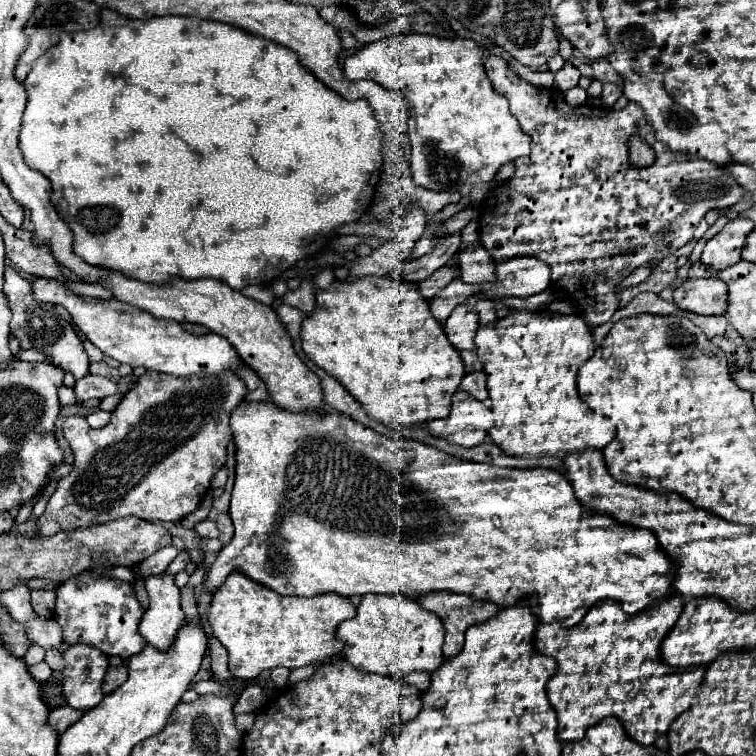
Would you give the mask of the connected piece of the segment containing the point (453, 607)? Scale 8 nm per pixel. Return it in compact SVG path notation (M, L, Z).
M453 592L423 594L417 598L417 602L425 610L441 616L441 622L445 624L445 644L443 644L445 658L455 656L463 648L463 636L469 626L489 620L499 610L499 606L493 602L485 600L477 602L465 594Z

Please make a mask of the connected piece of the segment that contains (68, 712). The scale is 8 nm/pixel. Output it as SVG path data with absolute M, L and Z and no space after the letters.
M63 706L63 708L55 708L55 710L49 712L47 724L49 724L57 734L63 734L73 722L79 720L79 716L83 716L83 712L73 710L73 708L69 708L69 706Z

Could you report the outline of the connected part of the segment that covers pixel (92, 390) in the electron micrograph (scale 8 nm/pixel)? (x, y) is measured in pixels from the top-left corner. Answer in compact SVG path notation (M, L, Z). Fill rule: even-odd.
M87 374L83 378L79 378L73 386L75 390L75 396L77 396L77 402L85 402L85 400L91 400L91 398L105 398L105 396L111 396L117 392L117 384L103 378L103 376L95 376L95 374Z

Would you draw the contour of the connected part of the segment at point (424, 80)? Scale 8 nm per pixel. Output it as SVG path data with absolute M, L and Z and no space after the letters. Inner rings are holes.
M397 34L375 40L345 60L343 68L349 80L369 78L405 96L409 108L409 140L413 182L427 190L473 192L475 200L483 200L497 170L519 156L529 154L531 136L525 134L517 118L509 112L509 102L499 96L483 68L483 48L473 40L441 38L433 34Z

